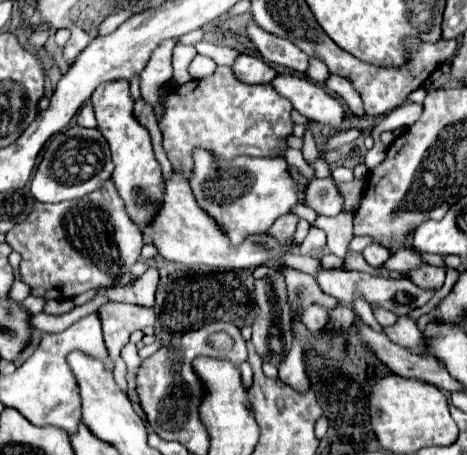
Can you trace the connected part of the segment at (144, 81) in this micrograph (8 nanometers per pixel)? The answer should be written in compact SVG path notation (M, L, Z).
M166 39L153 52L146 67L140 73L141 97L154 109L160 99L162 83L172 79L172 49L178 45L178 39Z

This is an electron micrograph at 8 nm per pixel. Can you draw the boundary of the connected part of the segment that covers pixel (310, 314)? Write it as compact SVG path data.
M312 305L304 311L304 325L308 327L308 331L312 331L314 335L320 335L322 331L326 331L330 321L328 311L324 311L324 307L320 305Z

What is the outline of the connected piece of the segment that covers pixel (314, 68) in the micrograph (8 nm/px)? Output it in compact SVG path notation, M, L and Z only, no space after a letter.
M310 57L310 69L308 69L308 77L318 83L318 85L326 85L328 77L330 77L330 71L328 67L324 67L324 63L316 57Z

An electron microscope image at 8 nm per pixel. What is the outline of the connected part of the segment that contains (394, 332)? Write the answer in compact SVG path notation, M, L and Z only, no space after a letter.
M400 317L396 321L394 327L390 329L384 329L386 337L394 343L398 343L400 347L408 349L410 353L416 353L416 355L426 355L426 349L422 347L422 335L420 335L420 329L416 327L414 321L410 321L408 317Z

